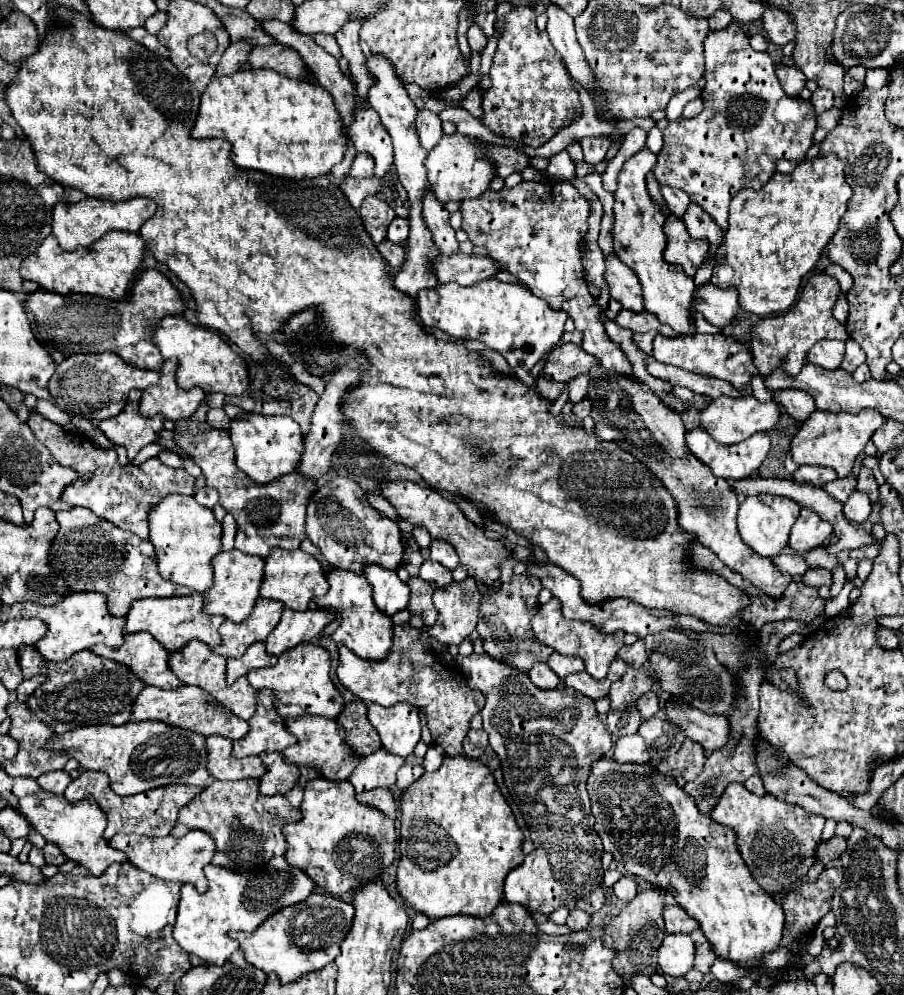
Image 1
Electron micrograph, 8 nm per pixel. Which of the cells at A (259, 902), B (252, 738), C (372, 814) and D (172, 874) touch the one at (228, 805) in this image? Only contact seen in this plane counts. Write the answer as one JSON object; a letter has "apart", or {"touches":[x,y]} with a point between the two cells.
{"A":{"touches":[245,871]},"B":"apart","C":{"touches":[284,827]},"D":{"touches":[202,831]}}

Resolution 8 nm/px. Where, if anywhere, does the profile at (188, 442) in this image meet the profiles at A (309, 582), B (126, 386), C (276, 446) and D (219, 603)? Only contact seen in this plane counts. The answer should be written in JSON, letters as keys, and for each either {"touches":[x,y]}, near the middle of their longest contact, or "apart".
{"A":{"touches":[281,548]},"B":"apart","C":{"touches":[245,472]},"D":{"touches":[249,554]}}

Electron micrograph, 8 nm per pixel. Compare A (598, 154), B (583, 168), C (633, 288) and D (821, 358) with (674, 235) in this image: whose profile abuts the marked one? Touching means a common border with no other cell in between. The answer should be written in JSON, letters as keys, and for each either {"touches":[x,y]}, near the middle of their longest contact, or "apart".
{"A":"apart","B":"apart","C":"apart","D":"apart"}

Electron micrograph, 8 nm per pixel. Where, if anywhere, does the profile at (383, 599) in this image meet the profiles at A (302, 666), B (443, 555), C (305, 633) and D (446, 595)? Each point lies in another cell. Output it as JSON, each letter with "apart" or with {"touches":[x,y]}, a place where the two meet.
{"A":"apart","B":"apart","C":"apart","D":"apart"}

